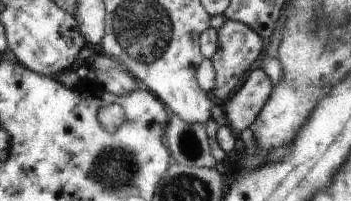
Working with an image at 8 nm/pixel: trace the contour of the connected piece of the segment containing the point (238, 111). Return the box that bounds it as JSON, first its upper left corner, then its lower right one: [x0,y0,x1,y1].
[216,66,272,153]

